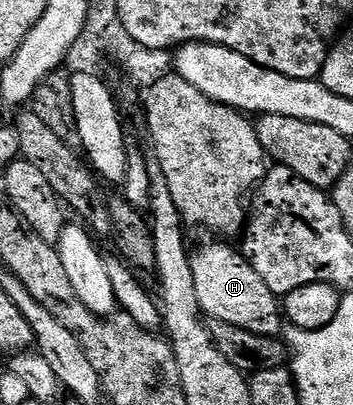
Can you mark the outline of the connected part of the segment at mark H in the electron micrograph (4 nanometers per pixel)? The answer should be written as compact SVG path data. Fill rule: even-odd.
M215 241L215 246L202 246L197 251L193 251L190 263L192 264L192 276L196 280L196 300L198 307L207 318L215 318L216 320L224 320L227 324L235 325L236 328L246 329L250 333L256 333L260 337L270 337L281 335L282 326L284 327L284 315L280 305L279 295L272 292L272 288L268 288L268 284L264 284L264 280L260 280L256 268L252 268L252 264L247 260L245 254L234 250L233 245L227 244L225 241Z

